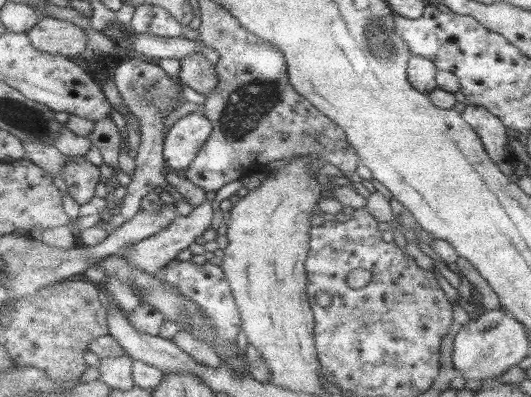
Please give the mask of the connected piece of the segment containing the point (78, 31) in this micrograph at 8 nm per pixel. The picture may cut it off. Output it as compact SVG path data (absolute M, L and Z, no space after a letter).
M42 16L27 35L34 47L48 54L74 57L88 50L85 30L54 17Z

